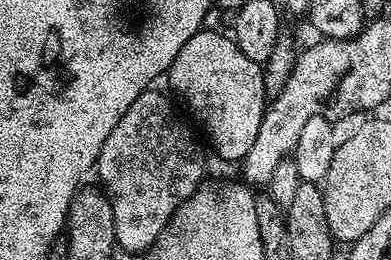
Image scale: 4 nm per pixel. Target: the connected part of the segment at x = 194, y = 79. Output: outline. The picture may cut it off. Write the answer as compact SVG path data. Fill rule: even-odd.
M205 27L178 51L168 69L166 81L188 104L188 109L200 120L202 128L212 140L212 149L224 161L243 162L244 156L254 147L258 127L262 127L266 96L263 87L264 70L254 59L246 59L235 40L224 33L215 33Z

